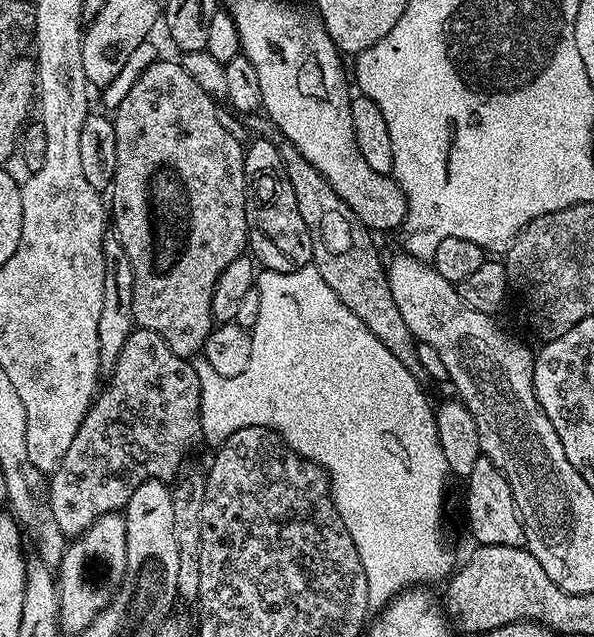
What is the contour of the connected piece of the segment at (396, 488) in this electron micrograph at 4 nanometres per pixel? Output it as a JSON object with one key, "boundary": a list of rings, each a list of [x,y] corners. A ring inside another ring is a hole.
{"boundary":[[[309,263],[289,273],[273,273],[264,271],[256,278],[255,289],[259,291],[258,321],[250,330],[252,346],[250,347],[250,363],[242,375],[223,377],[214,371],[203,360],[192,361],[194,371],[200,384],[200,432],[203,444],[215,446],[224,441],[234,431],[242,431],[246,427],[266,427],[273,429],[283,441],[294,450],[299,457],[305,457],[315,465],[324,468],[332,487],[332,502],[346,527],[350,531],[350,539],[354,539],[354,547],[358,551],[358,559],[362,559],[362,567],[368,580],[368,608],[379,611],[388,605],[400,593],[407,589],[431,586],[431,581],[443,582],[453,572],[452,557],[444,546],[444,537],[440,534],[440,520],[444,517],[444,488],[448,485],[450,474],[446,455],[440,446],[436,434],[436,415],[433,406],[428,406],[424,393],[420,390],[418,377],[407,370],[367,329],[366,323],[354,315],[349,307],[343,305],[338,295],[326,285],[315,265]]]}

